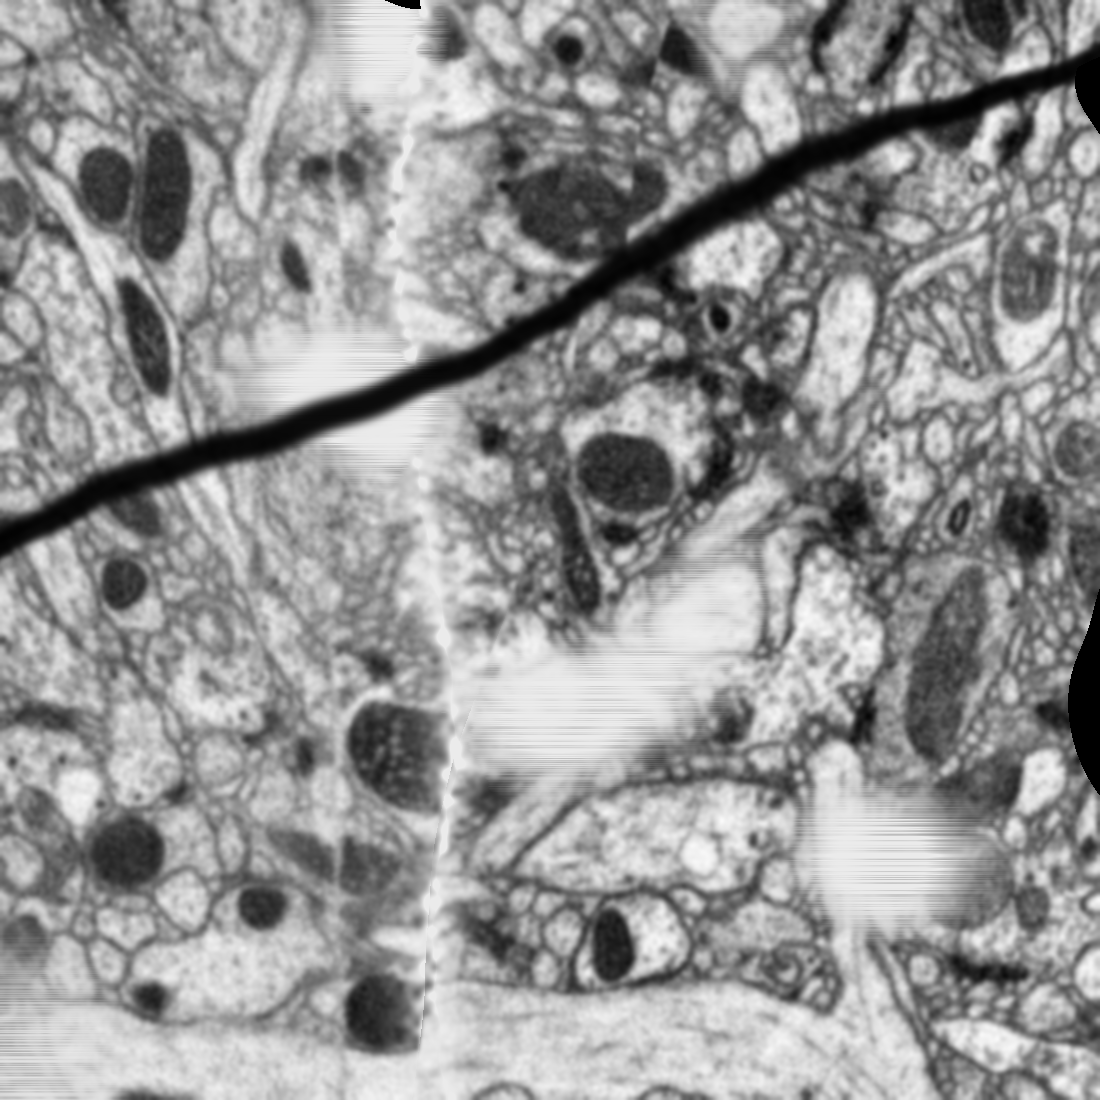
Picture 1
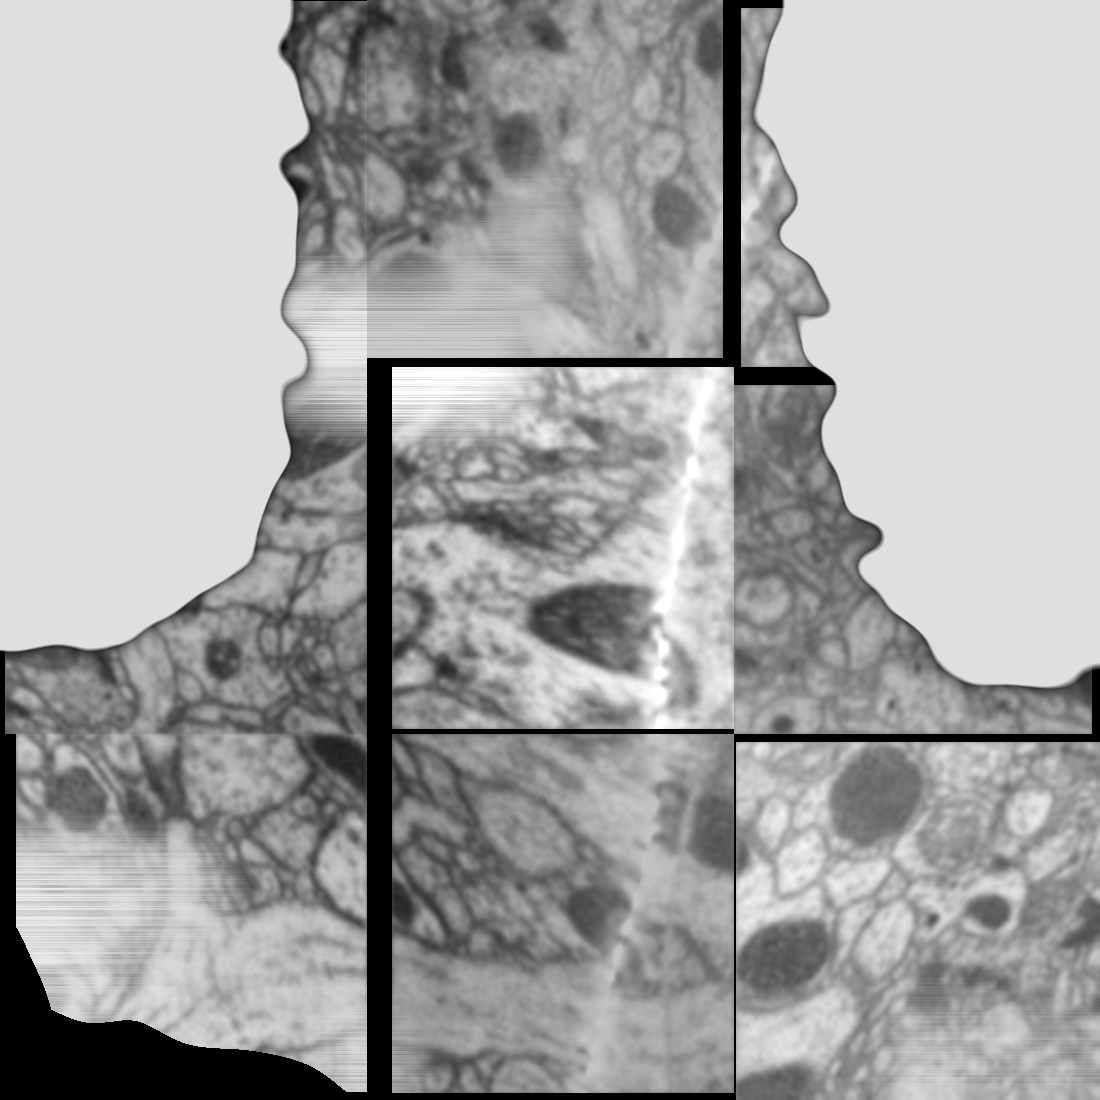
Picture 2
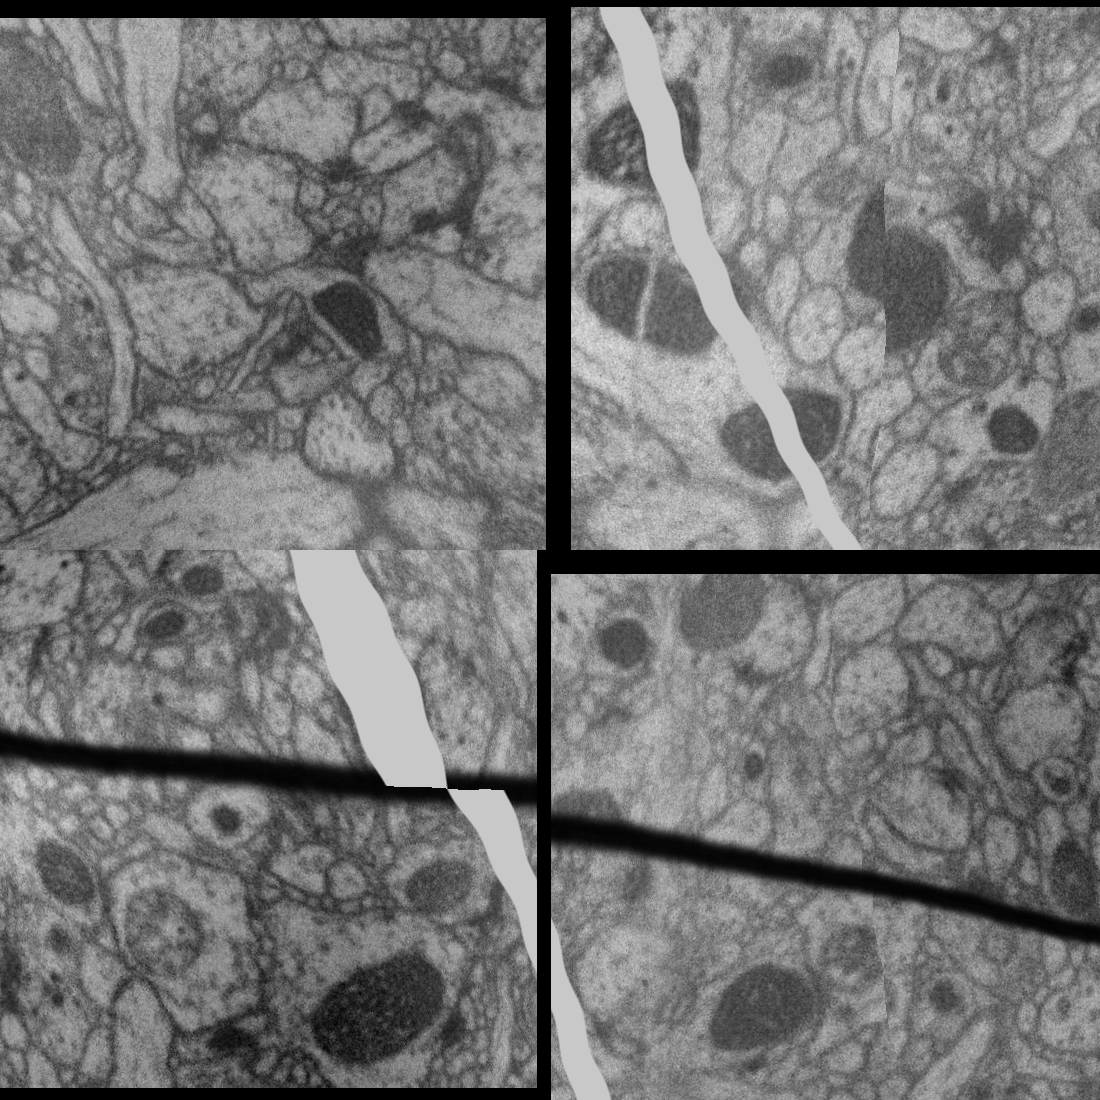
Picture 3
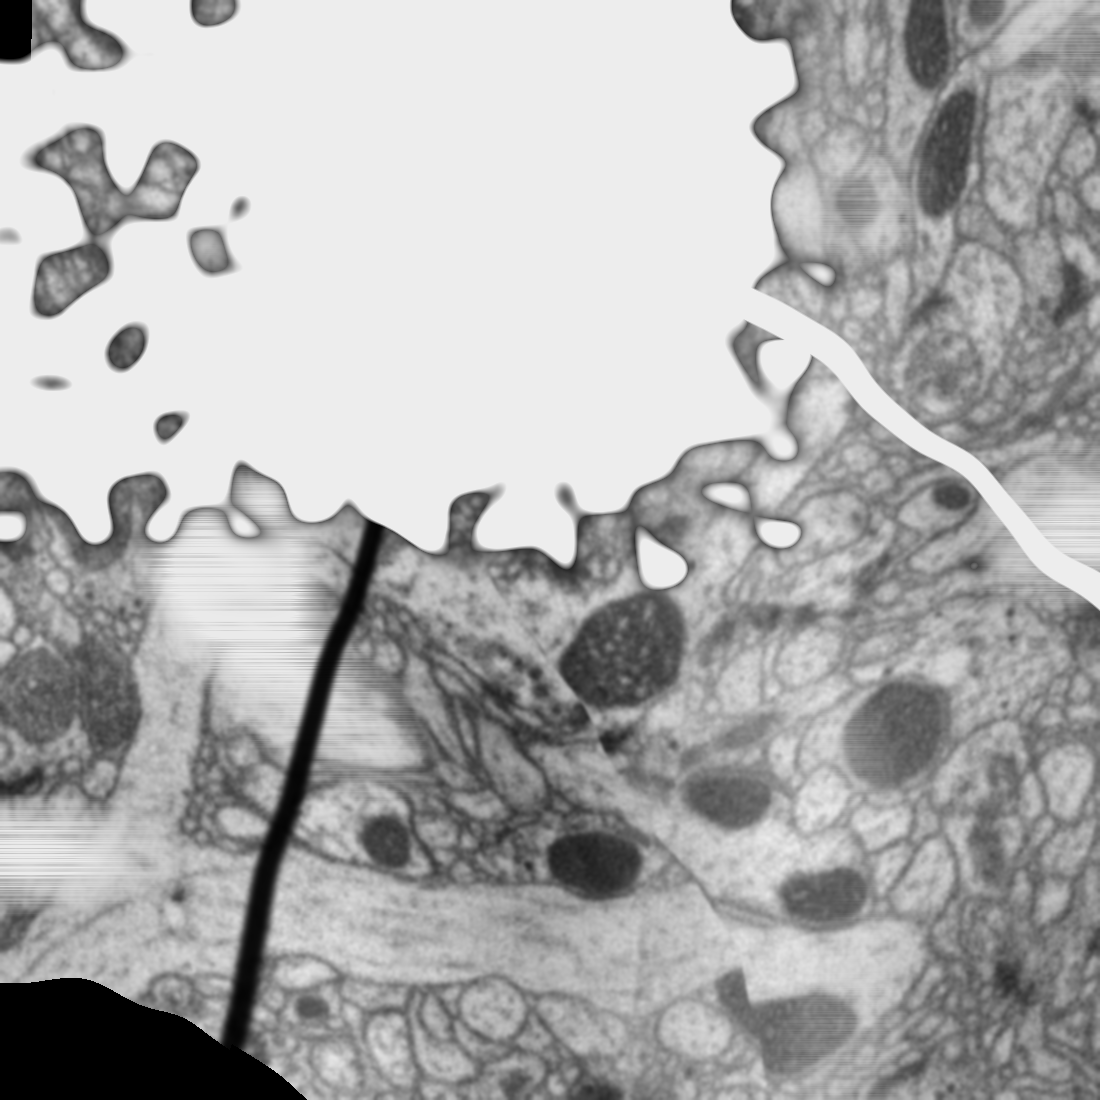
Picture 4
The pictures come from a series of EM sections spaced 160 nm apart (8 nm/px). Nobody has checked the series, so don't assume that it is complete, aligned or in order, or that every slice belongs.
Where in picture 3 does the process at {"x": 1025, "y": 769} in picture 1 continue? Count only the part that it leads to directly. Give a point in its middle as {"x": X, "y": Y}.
{"x": 19, "y": 313}

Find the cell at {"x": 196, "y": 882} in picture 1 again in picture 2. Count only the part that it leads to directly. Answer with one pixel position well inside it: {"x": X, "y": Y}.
{"x": 802, "y": 860}

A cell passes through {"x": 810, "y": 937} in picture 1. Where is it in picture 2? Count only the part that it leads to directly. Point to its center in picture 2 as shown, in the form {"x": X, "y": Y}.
{"x": 285, "y": 838}

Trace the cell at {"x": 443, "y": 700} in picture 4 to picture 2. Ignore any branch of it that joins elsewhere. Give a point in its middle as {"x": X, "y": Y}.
{"x": 434, "y": 773}

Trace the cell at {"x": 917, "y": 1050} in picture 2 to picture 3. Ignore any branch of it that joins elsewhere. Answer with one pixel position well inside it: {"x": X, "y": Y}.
{"x": 1096, "y": 451}

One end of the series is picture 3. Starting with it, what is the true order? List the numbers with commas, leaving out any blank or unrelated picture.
3, 2, 4, 1

